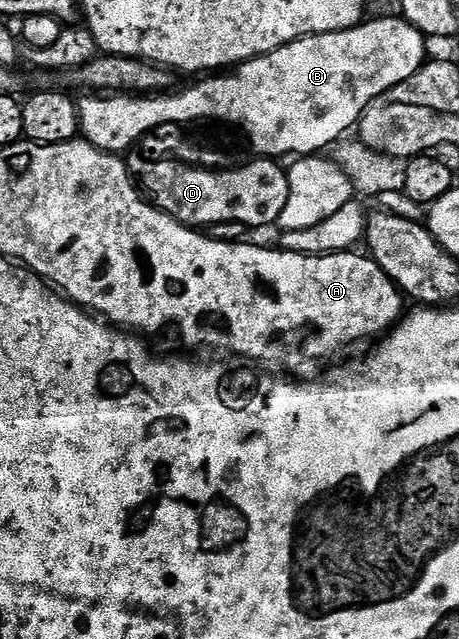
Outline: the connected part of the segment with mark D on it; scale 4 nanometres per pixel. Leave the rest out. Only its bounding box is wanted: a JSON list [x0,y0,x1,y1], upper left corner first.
[126,156,288,230]

